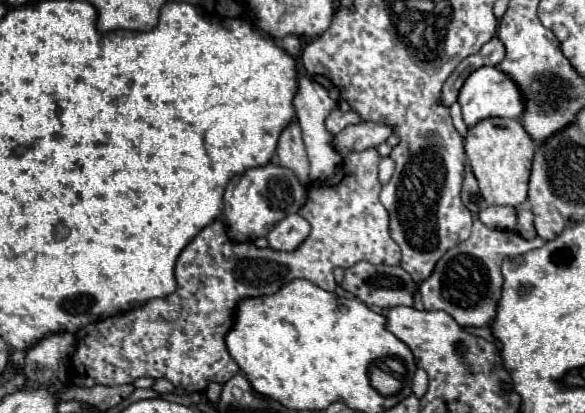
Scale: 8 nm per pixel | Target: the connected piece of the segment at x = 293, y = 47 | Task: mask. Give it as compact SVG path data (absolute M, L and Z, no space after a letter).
M293 35L285 37L285 39L281 41L281 47L283 47L285 53L289 53L291 57L299 57L299 55L301 55L301 41L299 41L297 37L293 37Z

